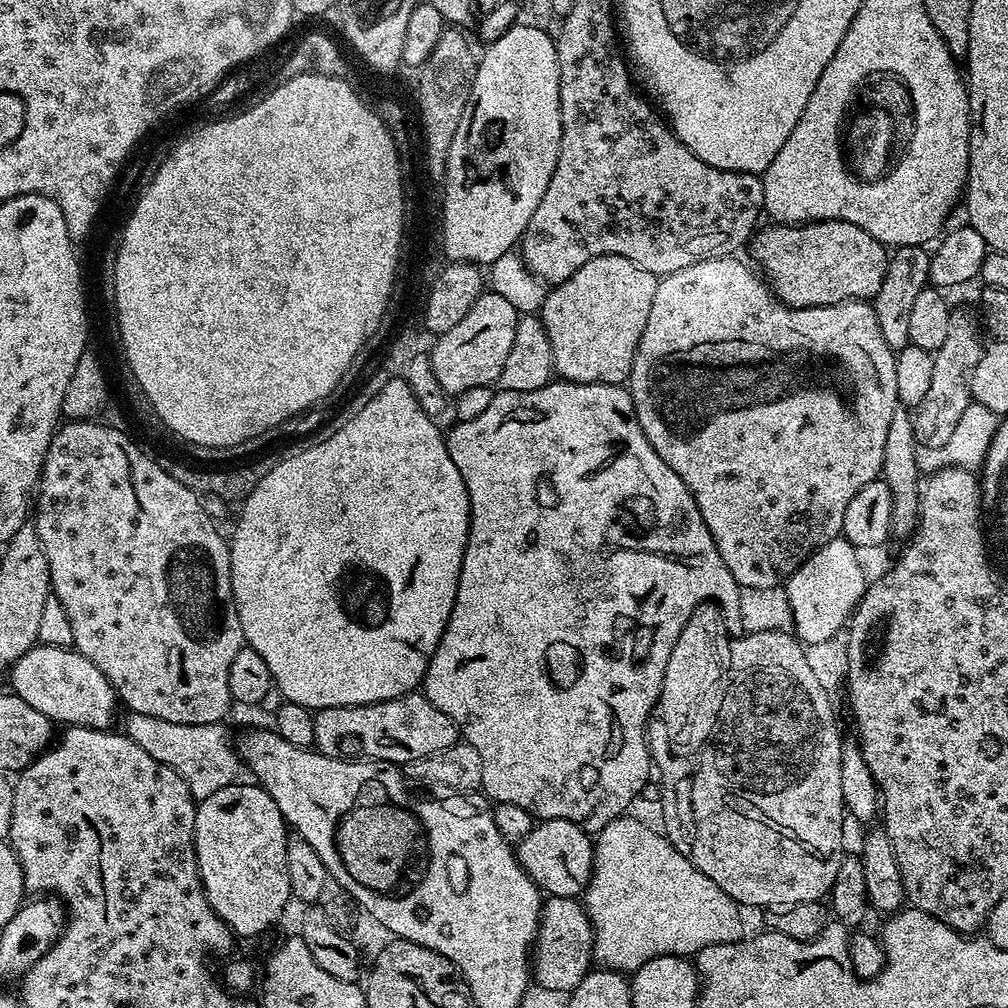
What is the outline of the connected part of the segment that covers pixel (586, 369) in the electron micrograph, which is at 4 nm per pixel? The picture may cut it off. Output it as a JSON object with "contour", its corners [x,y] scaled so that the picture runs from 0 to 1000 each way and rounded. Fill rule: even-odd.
{"contour":[[[591,254],[585,260],[581,260],[581,264],[569,268],[569,272],[565,272],[565,276],[562,276],[558,281],[551,283],[543,291],[540,302],[537,303],[534,309],[536,318],[539,319],[542,331],[546,335],[548,364],[551,372],[555,376],[564,377],[570,381],[619,381],[627,369],[629,351],[633,347],[637,329],[641,327],[641,317],[645,315],[645,304],[649,304],[649,288],[651,287],[652,281],[653,276],[648,270],[645,268],[637,268],[637,264],[625,260],[625,256],[617,256],[616,254]]]}

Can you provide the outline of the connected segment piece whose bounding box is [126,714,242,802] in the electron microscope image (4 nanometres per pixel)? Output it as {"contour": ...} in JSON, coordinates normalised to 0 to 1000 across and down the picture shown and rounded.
{"contour":[[[134,708],[126,712],[126,730],[137,736],[137,740],[141,740],[141,744],[145,744],[149,752],[169,760],[169,764],[176,766],[185,775],[190,791],[195,796],[208,792],[208,788],[220,784],[220,780],[235,777],[237,770],[234,769],[237,768],[238,762],[240,766],[240,755],[232,741],[232,734],[226,731],[221,717],[182,718]]]}

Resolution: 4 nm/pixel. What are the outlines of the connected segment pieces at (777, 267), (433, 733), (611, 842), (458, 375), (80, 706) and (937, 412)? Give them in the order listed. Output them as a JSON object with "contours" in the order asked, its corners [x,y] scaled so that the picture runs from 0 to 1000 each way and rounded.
{"contours":[[[[807,218],[801,222],[772,222],[755,225],[744,239],[745,257],[762,280],[769,294],[783,306],[807,306],[834,302],[840,298],[864,299],[875,288],[875,276],[879,276],[882,247],[872,242],[855,224],[834,218]]],[[[416,686],[363,700],[318,702],[313,711],[312,742],[320,750],[382,754],[400,760],[415,752],[435,748],[435,744],[442,744],[457,733],[450,716]]],[[[620,808],[609,812],[609,815],[602,817],[590,830],[587,870],[583,876],[583,880],[580,881],[577,886],[577,896],[583,905],[583,910],[587,916],[587,923],[591,926],[589,938],[587,939],[590,955],[605,960],[609,964],[626,966],[634,962],[641,954],[645,954],[645,950],[653,950],[654,948],[678,948],[680,950],[687,950],[700,938],[728,935],[738,929],[736,914],[732,912],[734,898],[724,891],[724,887],[720,887],[720,883],[716,883],[716,879],[712,879],[709,875],[704,875],[704,871],[700,871],[700,867],[696,867],[696,863],[689,861],[688,858],[663,834],[663,830],[659,828],[658,824],[651,822],[650,825],[645,818],[638,817],[635,813],[630,813],[627,808]]],[[[487,288],[477,290],[470,304],[462,308],[462,313],[449,325],[432,334],[427,354],[431,374],[438,379],[438,387],[451,391],[491,382],[498,371],[498,363],[502,363],[513,316],[513,308],[497,292]]],[[[37,639],[12,660],[8,674],[11,686],[54,718],[101,723],[112,721],[117,703],[115,684],[103,669],[79,647]]],[[[945,305],[941,330],[938,331],[938,336],[932,347],[926,350],[926,377],[923,379],[922,388],[907,409],[908,435],[914,445],[921,444],[931,448],[942,438],[955,408],[964,400],[961,375],[973,357],[977,344],[978,337],[971,314],[958,306]]]]}

